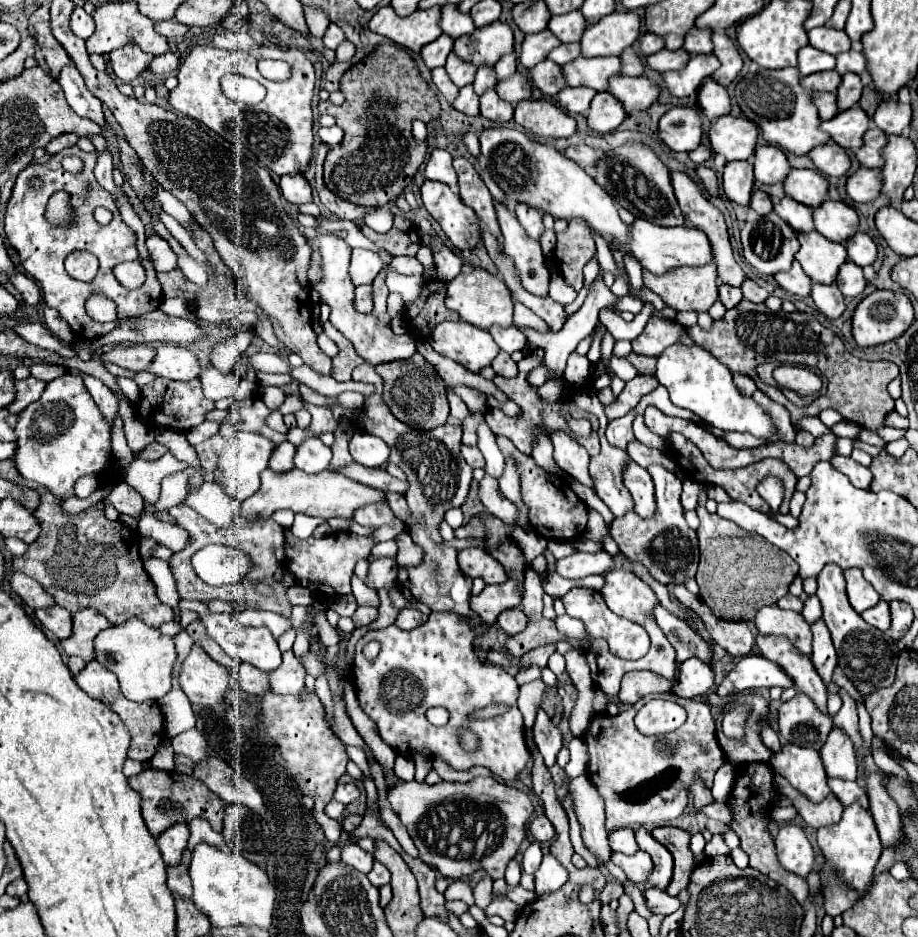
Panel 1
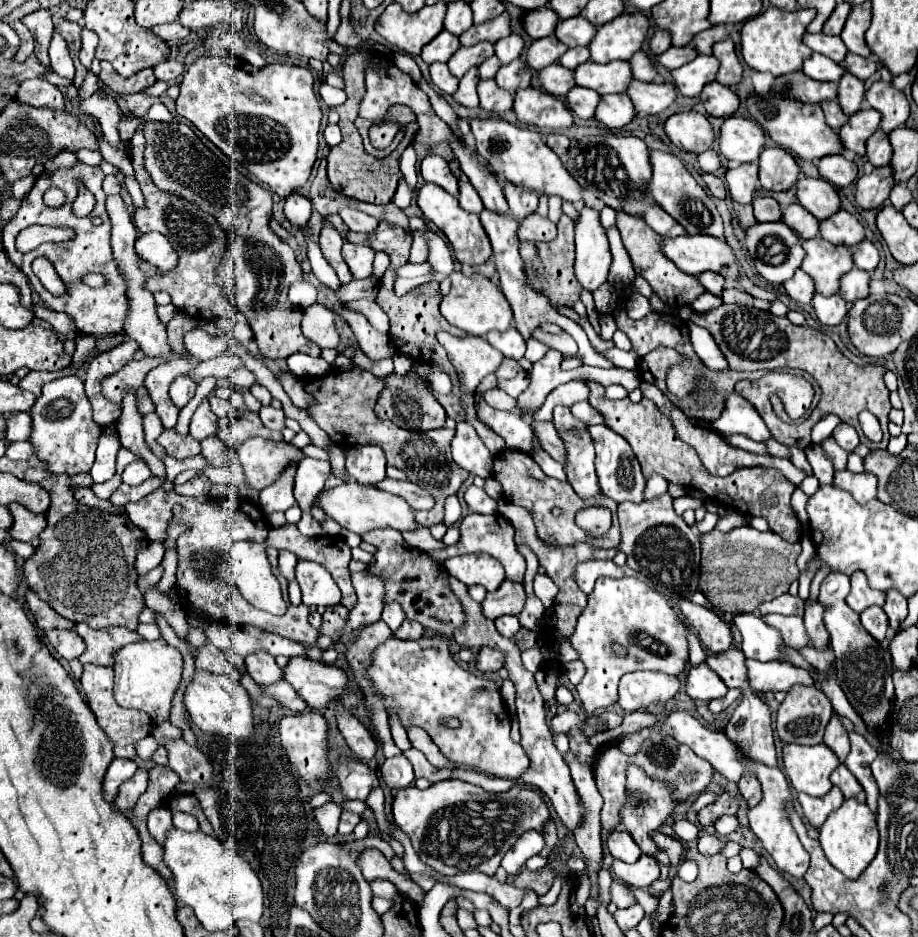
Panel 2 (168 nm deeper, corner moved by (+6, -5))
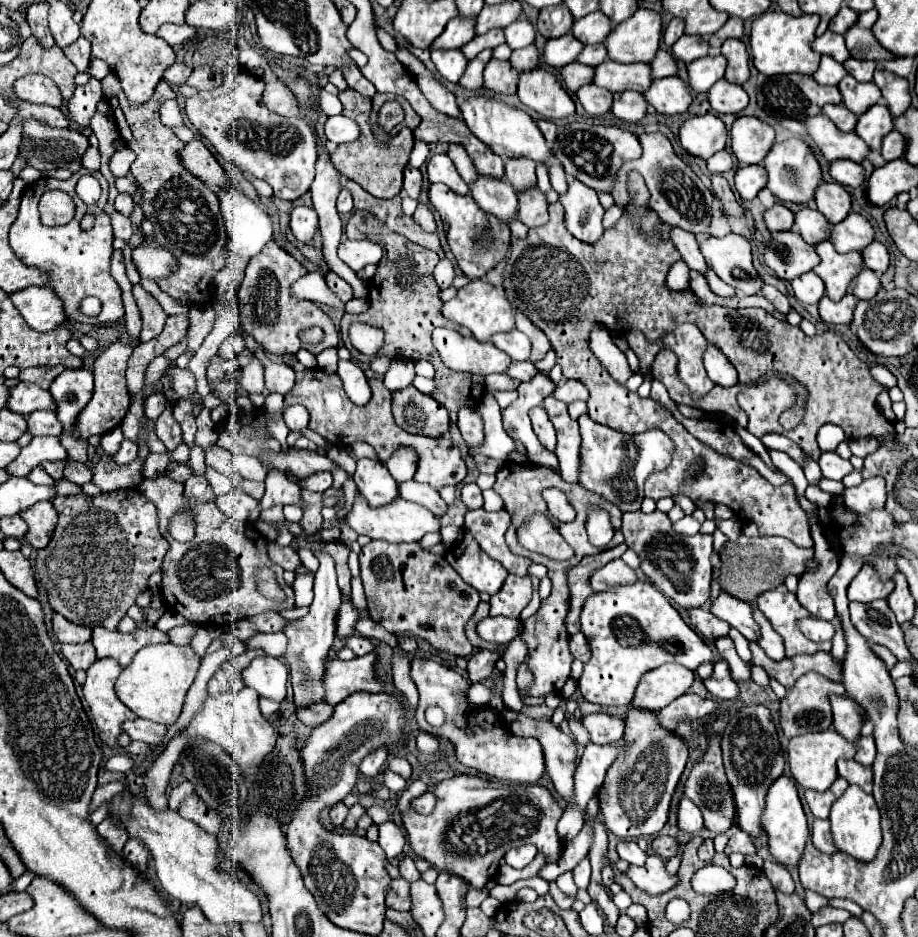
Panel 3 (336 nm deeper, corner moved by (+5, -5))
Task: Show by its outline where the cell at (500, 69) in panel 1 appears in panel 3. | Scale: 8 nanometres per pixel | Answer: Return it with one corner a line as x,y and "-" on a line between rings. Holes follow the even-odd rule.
521,16
517,22
513,22
511,26
505,28
505,40
507,40
507,46
511,50
525,48
525,46
533,44
535,28
533,28
533,24
525,16

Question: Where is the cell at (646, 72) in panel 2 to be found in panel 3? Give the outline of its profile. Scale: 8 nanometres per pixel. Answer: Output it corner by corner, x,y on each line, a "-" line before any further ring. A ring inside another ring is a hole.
659,50
657,56
653,58
651,66
651,74
653,78
667,78
667,76
675,76
677,66
675,66
675,58
671,56
671,52
667,50

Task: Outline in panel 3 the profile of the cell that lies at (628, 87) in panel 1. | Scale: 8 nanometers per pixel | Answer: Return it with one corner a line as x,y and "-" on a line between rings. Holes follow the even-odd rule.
669,76
669,78
661,78
661,80
653,80
649,90
643,92
647,104
659,112
659,114
681,114
689,108
691,104
691,94
687,84
677,78
677,76

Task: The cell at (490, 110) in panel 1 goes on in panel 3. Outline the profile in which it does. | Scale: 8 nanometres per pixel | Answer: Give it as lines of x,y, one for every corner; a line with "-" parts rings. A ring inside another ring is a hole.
489,60
483,72
483,86
495,94
515,94
519,74
509,66
509,62

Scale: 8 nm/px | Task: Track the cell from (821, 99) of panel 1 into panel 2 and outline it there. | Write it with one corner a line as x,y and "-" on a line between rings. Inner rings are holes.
826,100
826,102
822,102
820,106
822,106
824,114
826,114
828,126
832,126
832,128
842,128
842,126
848,122
848,116
842,112
838,100

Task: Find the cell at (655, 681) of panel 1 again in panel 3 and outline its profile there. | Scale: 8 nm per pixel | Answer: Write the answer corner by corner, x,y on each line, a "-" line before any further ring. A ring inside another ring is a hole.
663,664
639,680
631,706
641,710
659,710
683,696
693,684
693,672
679,664

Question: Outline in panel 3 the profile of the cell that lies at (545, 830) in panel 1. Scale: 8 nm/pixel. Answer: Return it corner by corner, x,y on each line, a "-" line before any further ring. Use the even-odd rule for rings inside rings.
525,844
525,846
519,846
519,848
509,850
509,852
505,854
505,862
507,862
509,866
513,866
513,868
525,868
525,866
535,858
535,854
537,854
537,848

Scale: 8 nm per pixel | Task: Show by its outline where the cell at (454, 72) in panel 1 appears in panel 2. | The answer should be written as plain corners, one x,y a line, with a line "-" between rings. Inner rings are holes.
478,42
476,46
468,48
458,48
456,54
448,60
448,68
456,78
462,78
472,66
484,62
484,58
494,54
494,44
492,42

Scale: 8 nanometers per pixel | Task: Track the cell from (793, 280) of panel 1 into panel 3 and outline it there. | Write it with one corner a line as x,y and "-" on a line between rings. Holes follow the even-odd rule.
805,272
799,278
791,280
791,286
793,286
795,298
801,304
817,304
821,300
821,296
825,294
823,280
813,272

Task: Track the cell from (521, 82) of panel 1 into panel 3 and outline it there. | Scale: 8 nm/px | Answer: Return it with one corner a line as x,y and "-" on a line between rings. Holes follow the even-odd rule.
531,44
531,46
523,48
523,50
515,50
515,52
511,54
511,58
509,58
509,64
511,64
519,74
523,74
523,72
529,72
529,70
535,70
535,68
537,68
537,60
539,60
539,52
537,52
537,48

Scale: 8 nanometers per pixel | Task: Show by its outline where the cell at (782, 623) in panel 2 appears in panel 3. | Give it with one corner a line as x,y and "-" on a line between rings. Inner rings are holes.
805,618
799,622
799,630
813,642
823,642
831,640
835,634
835,628
827,620
817,620
817,618

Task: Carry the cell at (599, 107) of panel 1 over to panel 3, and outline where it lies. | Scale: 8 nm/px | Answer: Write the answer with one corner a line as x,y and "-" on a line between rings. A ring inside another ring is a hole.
621,92
613,94
611,112
623,122
639,122
647,112
647,102
639,92

